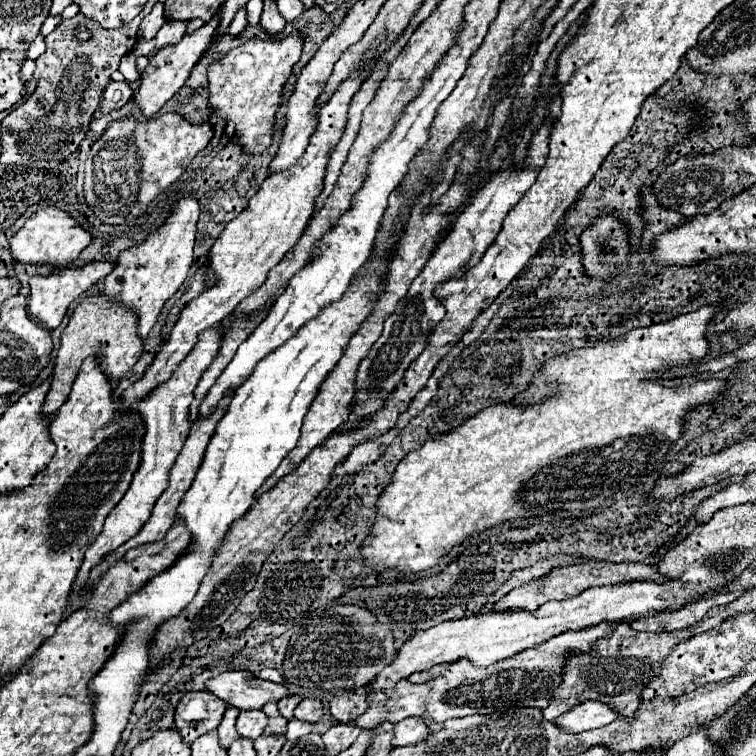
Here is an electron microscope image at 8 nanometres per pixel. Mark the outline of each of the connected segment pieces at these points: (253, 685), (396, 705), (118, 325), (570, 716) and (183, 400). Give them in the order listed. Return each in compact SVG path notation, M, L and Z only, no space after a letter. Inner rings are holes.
M224 672L206 682L206 688L238 710L262 710L266 702L278 702L292 692L284 684L266 682L250 672Z
M598 624L598 628L586 628L582 632L564 632L534 648L526 648L516 656L498 660L486 668L478 668L470 660L458 660L442 678L434 678L424 684L410 684L408 680L400 680L392 690L368 692L368 710L354 724L360 728L374 728L386 720L396 724L404 718L420 716L430 732L436 734L450 718L494 714L524 706L546 708L550 704L552 690L560 684L560 668L564 656L570 650L590 650L592 644L600 638L606 638L612 628L614 624Z
M102 294L82 298L78 308L70 316L68 326L62 332L62 340L54 364L54 376L44 400L42 414L50 418L64 404L64 400L70 394L72 382L78 376L78 370L88 356L96 356L102 372L112 382L118 382L132 370L140 354L142 354L142 340L138 340L138 334L134 332L134 314L130 312L130 308L122 308L120 304L110 304L110 300L106 300L106 296Z
M582 702L576 708L572 708L570 712L556 718L556 724L562 724L562 728L566 728L570 732L584 732L590 728L606 726L608 722L616 720L618 716L620 716L620 712L616 708L610 708L608 704Z
M208 328L206 332L202 332L198 344L192 348L190 356L186 356L182 360L182 364L178 364L172 378L166 380L164 384L160 384L158 388L154 388L138 404L138 412L140 412L140 416L144 420L144 426L146 426L144 440L142 440L140 466L134 472L130 488L122 496L120 504L114 506L114 510L106 516L102 532L98 534L94 544L90 544L90 550L86 550L86 558L84 558L84 564L78 570L74 590L80 590L80 586L86 582L88 572L92 570L92 566L96 566L108 552L116 550L120 544L130 540L144 526L144 522L150 518L150 512L152 512L158 496L168 488L168 472L174 466L174 460L180 454L180 450L182 450L182 446L184 446L184 442L188 438L188 432L192 428L192 422L190 422L190 404L194 400L192 392L194 392L198 380L202 378L202 372L216 358L216 354L220 350L220 342L222 340L218 340L218 336L214 336L214 328Z

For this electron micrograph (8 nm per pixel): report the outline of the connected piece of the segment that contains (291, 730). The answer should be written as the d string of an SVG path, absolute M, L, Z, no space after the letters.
M290 720L288 722L288 732L286 732L286 740L298 740L302 738L304 734L312 732L312 726L306 724L306 722L300 722L300 720Z

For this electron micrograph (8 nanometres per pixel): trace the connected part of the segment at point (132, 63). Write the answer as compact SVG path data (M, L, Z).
M126 54L126 56L122 58L122 62L120 62L120 72L124 74L124 78L126 78L128 82L134 82L134 80L140 78L140 72L138 72L134 54Z

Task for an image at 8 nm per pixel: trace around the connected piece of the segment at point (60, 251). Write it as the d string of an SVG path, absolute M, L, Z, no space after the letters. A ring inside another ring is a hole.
M44 208L32 214L32 218L26 220L26 224L12 236L10 240L10 254L20 264L44 264L54 270L66 268L70 262L74 262L80 252L90 244L92 236L82 230L70 214L58 208Z

